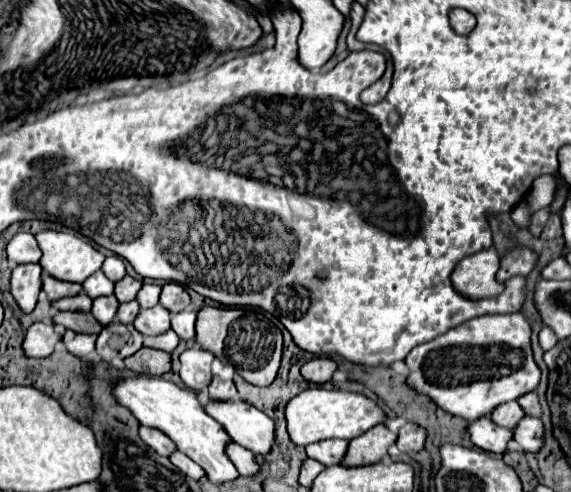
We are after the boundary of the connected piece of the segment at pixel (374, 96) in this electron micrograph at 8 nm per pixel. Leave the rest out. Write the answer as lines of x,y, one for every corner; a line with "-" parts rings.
388,59
384,75
366,89
366,95
360,95
362,103
380,103
382,97
388,93
390,83
392,83
392,63
390,63
390,59

